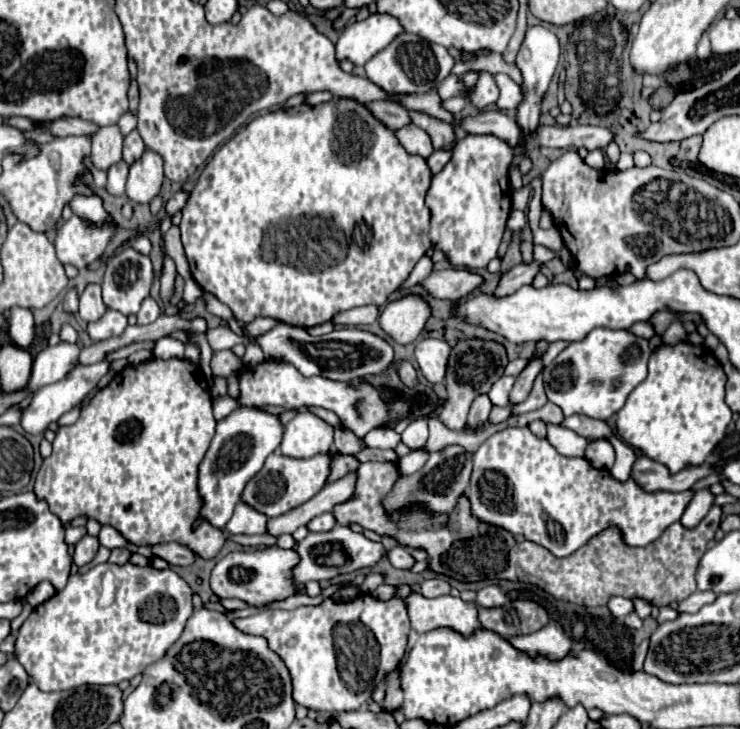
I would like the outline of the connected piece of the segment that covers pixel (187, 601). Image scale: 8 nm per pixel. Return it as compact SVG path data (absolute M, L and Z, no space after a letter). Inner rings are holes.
M102 563L86 573L70 575L62 591L30 613L16 637L16 657L42 691L72 689L78 685L112 685L136 677L150 663L162 659L180 639L186 621L192 615L192 589L178 573L170 569L158 571L154 567L138 567L132 563L122 567Z

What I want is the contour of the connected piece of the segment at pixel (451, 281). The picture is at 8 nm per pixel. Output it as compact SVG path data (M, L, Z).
M444 269L434 271L426 281L426 289L440 299L462 299L472 295L484 283L482 275L468 269Z

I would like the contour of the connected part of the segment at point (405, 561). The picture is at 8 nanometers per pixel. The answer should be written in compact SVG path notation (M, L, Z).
M394 547L388 551L388 561L396 567L396 569L410 569L414 565L414 559L408 555L408 551L404 547Z

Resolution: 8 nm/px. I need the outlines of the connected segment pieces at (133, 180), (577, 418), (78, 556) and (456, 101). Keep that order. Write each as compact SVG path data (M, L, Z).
M146 149L144 155L130 165L126 195L136 203L150 203L162 185L164 161L156 151Z
M572 415L566 417L564 427L570 427L572 431L576 431L578 435L586 437L586 439L610 439L612 437L612 427L606 421L596 421L584 415Z
M86 535L76 547L74 547L74 563L78 565L78 567L84 567L84 565L88 565L94 557L96 557L96 551L98 551L98 539L96 537L90 537L90 535Z
M454 97L449 100L442 101L442 106L452 114L458 115L465 107L466 102L467 100L463 97Z

